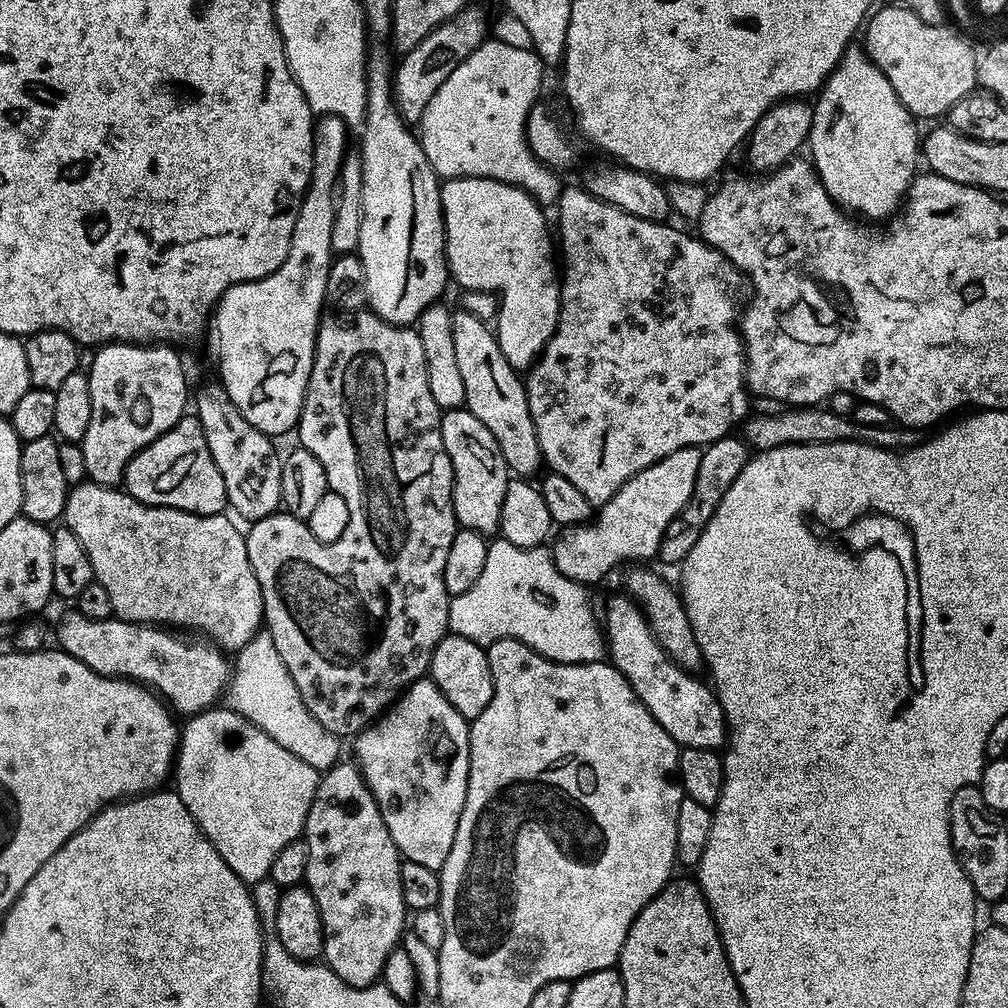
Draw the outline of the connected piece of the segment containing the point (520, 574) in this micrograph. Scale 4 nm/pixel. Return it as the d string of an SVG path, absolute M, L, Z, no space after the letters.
M503 538L493 539L488 545L488 553L486 554L486 566L482 566L482 574L478 574L478 582L474 582L474 586L470 586L470 590L466 590L462 594L451 597L448 602L448 627L453 633L462 638L470 638L475 644L487 646L495 642L495 640L517 640L526 646L533 648L540 656L545 656L547 660L554 660L557 664L594 664L603 661L606 656L606 641L602 631L601 621L598 619L598 612L592 609L592 600L588 597L589 589L583 584L574 582L570 578L566 578L554 566L552 561L552 553L547 547L538 548L519 548L514 546L514 542L506 542Z

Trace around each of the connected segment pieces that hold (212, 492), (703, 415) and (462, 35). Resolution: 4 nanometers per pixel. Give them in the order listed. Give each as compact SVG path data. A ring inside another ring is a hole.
M186 414L166 434L141 450L126 466L122 484L128 495L138 502L159 508L177 508L199 516L219 516L229 507L226 482L222 482L210 446L206 446L202 422L195 414Z
M587 187L566 188L559 193L560 201L556 204L556 216L560 219L558 244L565 248L560 317L555 334L527 373L526 387L530 416L537 431L543 463L551 471L574 482L574 486L586 494L593 506L599 506L614 498L614 494L618 494L630 477L637 476L642 470L654 466L654 462L674 454L674 450L712 444L723 436L733 435L737 431L736 427L739 429L748 420L750 393L746 383L744 341L738 327L738 308L736 312L736 291L740 288L740 280L742 284L742 276L719 250L705 244L699 235L687 236L682 229L671 228L668 222L634 218L634 214L626 214L626 210L610 206L610 202L602 202L602 198L590 194Z
M469 6L459 12L454 18L450 18L442 26L435 28L414 50L403 53L399 57L394 68L392 78L392 94L396 102L396 108L400 112L402 119L409 126L419 125L422 114L426 106L430 106L430 98L438 94L438 86L454 74L456 67L466 59L466 57L483 44L490 32L490 20L484 17L484 12L475 6Z

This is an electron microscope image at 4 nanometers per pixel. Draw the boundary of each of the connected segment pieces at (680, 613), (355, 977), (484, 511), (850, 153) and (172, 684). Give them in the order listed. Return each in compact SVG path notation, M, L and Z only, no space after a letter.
M636 566L632 573L625 578L624 584L627 595L631 596L640 606L641 612L648 620L656 640L666 650L668 657L685 673L696 674L705 667L704 651L694 638L694 630L690 626L690 618L682 603L682 596L675 587L672 588L656 572L651 572L648 566Z
M337 762L321 775L310 814L304 823L302 838L306 846L310 846L304 884L311 892L314 902L318 902L318 914L322 918L323 963L350 987L368 988L381 979L386 958L390 958L406 932L406 909L400 881L402 857L396 849L394 838L390 838L386 822L380 817L380 807L368 789L364 775L355 763L344 763Z
M466 407L447 409L440 417L442 442L452 463L452 505L460 528L469 528L481 534L495 533L500 527L502 498L506 498L506 486L510 479L508 464L503 460L502 450L494 435Z
M848 47L815 97L812 129L806 145L807 151L812 151L810 163L820 175L826 194L830 194L830 198L841 209L868 222L884 222L895 216L907 197L908 187L918 175L916 160L918 164L918 157L922 152L922 136L921 133L916 133L916 124L917 117L911 116L906 106L902 106L898 94L894 94L894 86L890 86L886 74L882 74L882 70L874 66L863 47Z
M69 610L60 620L56 628L56 640L59 651L78 658L90 670L94 670L103 676L114 676L121 680L134 680L138 684L145 685L153 692L166 698L166 703L173 713L187 718L195 716L197 712L204 712L213 707L216 700L225 695L230 679L230 660L228 660L221 649L205 642L200 638L188 638L183 640L183 635L169 630L164 626L153 626L151 624L131 624L125 620L95 620L86 618L82 613Z

